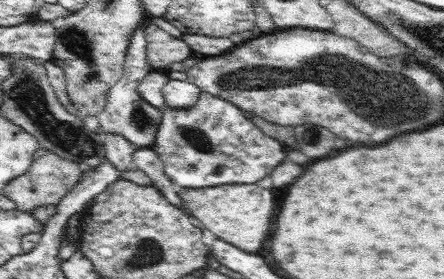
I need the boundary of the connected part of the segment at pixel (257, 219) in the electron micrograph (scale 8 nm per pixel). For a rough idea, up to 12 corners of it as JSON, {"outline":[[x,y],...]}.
{"outline":[[252,184],[178,191],[186,214],[242,251],[260,251],[274,193]]}

